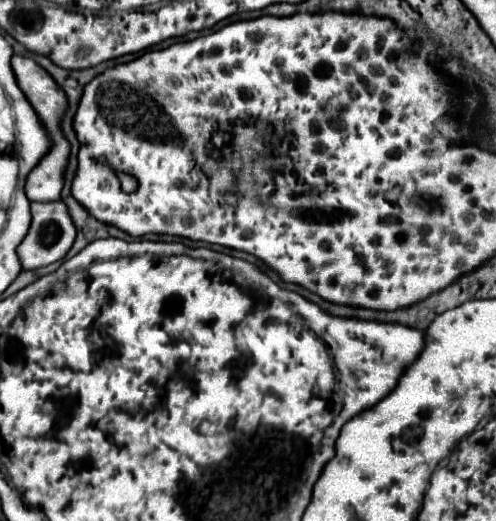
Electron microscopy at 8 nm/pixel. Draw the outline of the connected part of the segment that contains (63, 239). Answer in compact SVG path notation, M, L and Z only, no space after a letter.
M32 202L32 226L26 238L18 246L18 256L24 270L36 270L40 266L62 260L66 252L72 248L76 238L76 226L72 226L72 218L64 202Z

